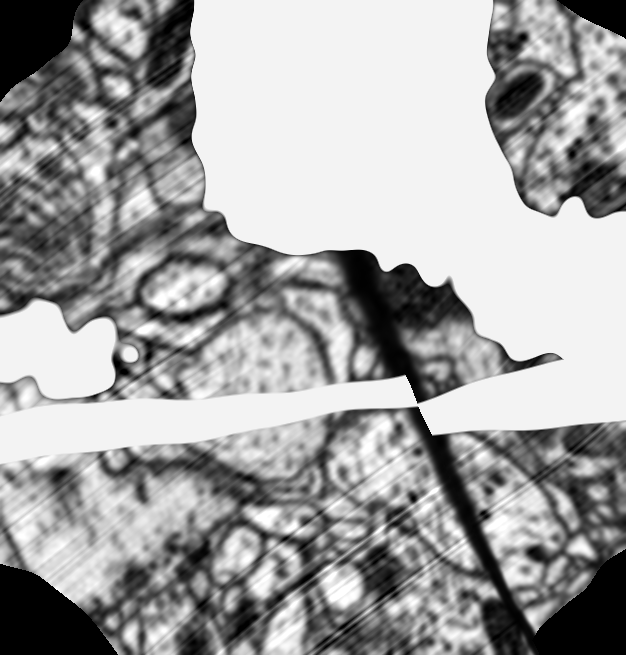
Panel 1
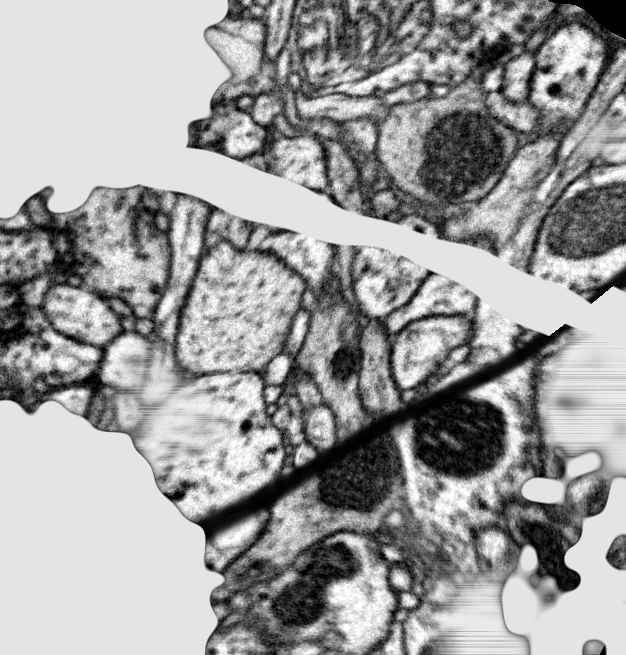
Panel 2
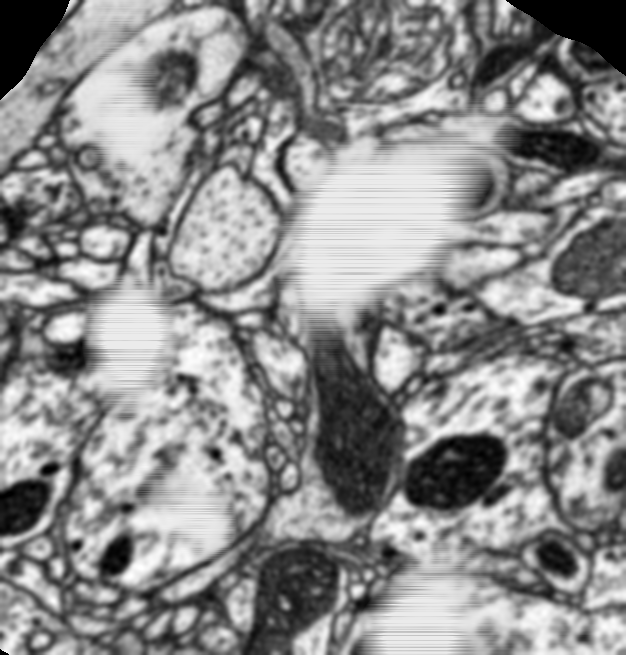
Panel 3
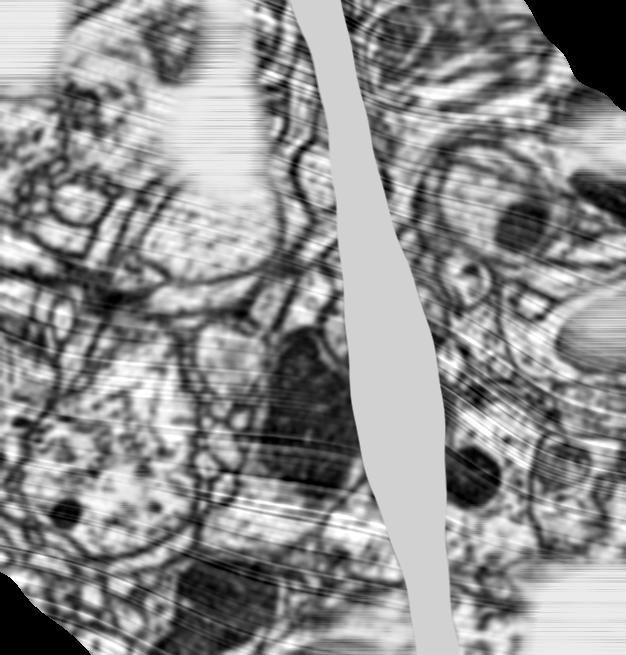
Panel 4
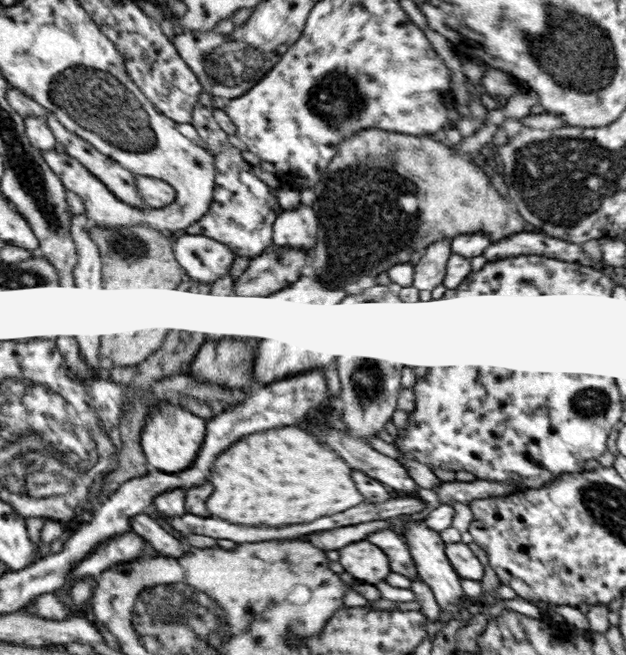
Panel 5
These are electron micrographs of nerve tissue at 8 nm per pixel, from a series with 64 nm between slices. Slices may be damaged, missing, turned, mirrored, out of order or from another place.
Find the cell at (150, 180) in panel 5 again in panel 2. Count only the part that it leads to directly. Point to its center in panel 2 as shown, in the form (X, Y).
(453, 291)

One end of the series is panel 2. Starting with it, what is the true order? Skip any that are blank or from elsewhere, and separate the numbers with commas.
2, 1, 3, 4, 5

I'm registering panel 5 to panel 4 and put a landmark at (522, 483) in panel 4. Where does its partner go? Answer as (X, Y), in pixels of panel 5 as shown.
(287, 68)

